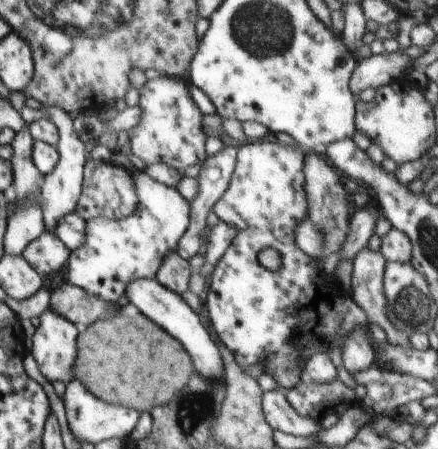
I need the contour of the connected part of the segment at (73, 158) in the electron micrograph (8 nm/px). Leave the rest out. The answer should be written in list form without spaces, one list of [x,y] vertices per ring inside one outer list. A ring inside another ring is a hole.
[[[40,105],[39,109],[31,109],[24,106],[20,111],[20,115],[24,123],[33,124],[41,119],[49,119],[55,123],[59,133],[59,142],[56,149],[59,153],[59,161],[51,173],[45,174],[44,185],[40,190],[40,208],[42,211],[46,232],[55,231],[57,223],[61,217],[65,217],[67,213],[76,211],[77,203],[81,196],[81,187],[83,184],[83,169],[85,169],[87,161],[87,151],[85,151],[85,143],[81,141],[74,127],[74,119],[71,119],[69,113],[66,113],[59,106]]]

